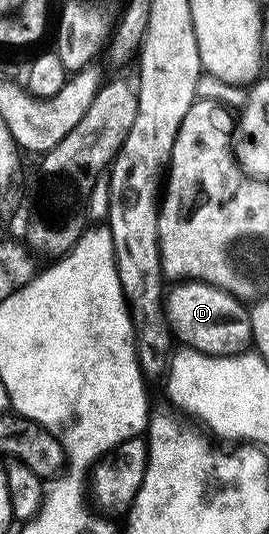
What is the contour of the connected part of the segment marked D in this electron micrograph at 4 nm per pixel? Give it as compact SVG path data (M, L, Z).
M183 281L166 292L165 310L171 334L184 339L186 346L202 355L238 357L252 346L251 317L248 308L227 291L211 283Z

